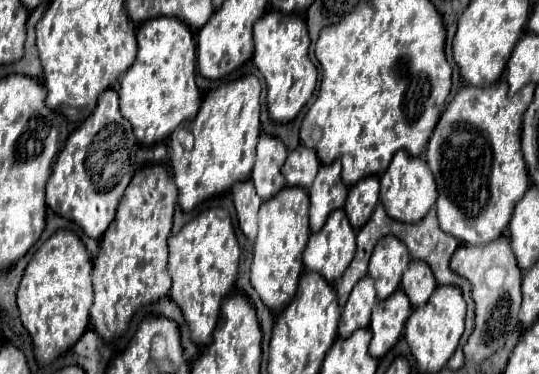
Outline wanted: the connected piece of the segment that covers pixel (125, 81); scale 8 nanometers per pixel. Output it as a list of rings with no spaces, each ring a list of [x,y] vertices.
[[[155,17],[137,29],[139,53],[121,77],[121,113],[131,123],[139,143],[155,145],[167,139],[183,121],[191,121],[201,105],[195,83],[195,39],[179,19]]]

